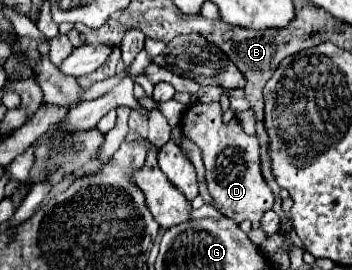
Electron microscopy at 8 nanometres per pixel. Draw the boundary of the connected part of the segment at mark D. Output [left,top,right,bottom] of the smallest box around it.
[181,102,275,224]

